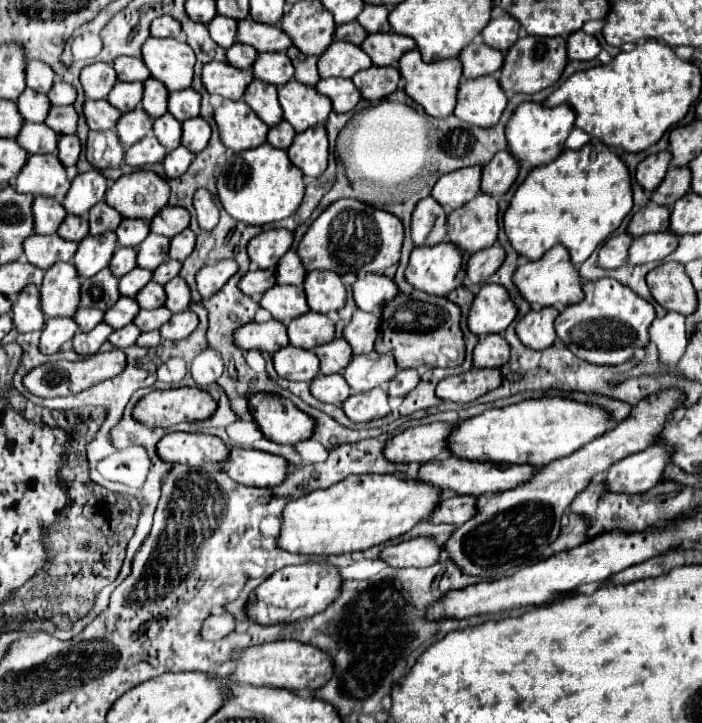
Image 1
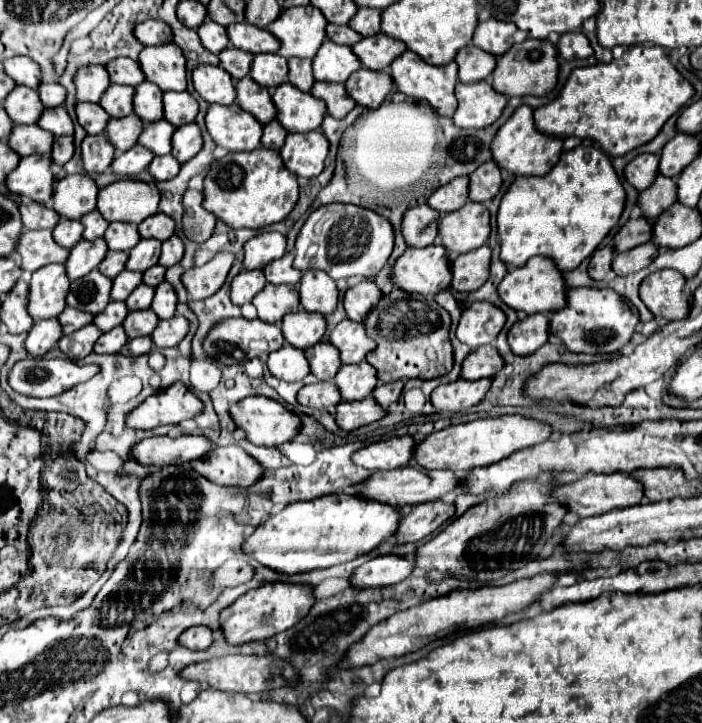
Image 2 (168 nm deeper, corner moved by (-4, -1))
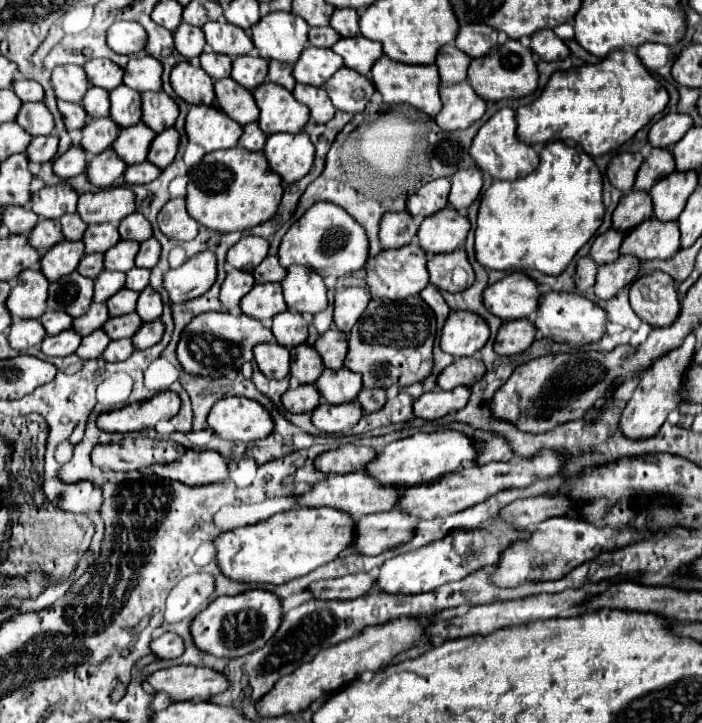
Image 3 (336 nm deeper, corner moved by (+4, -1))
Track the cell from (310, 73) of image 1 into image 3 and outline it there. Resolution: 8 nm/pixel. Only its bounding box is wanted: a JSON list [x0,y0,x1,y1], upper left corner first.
[268,60,296,90]

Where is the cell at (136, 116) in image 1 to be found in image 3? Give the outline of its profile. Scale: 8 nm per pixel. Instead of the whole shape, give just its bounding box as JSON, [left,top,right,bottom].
[80,118,120,156]

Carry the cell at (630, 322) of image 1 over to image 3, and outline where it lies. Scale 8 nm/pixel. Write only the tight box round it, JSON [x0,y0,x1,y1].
[534,292,606,346]

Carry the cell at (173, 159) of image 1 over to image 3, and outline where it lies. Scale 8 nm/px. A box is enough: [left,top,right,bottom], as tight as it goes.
[124,162,160,184]

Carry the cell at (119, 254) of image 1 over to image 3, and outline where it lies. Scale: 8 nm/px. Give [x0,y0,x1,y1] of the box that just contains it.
[78,254,102,278]

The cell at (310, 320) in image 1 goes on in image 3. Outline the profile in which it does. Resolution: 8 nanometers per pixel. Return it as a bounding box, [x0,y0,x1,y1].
[272,310,308,348]

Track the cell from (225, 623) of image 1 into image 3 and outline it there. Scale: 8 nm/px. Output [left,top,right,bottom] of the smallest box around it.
[150,632,184,660]

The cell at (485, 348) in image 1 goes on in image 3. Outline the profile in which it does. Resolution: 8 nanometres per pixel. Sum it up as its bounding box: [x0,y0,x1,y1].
[436,356,486,390]

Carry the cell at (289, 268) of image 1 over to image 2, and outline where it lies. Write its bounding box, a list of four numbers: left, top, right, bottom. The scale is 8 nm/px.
[264,252,302,284]

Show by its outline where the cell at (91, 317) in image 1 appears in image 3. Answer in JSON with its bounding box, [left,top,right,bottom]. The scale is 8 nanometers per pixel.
[38,310,72,334]

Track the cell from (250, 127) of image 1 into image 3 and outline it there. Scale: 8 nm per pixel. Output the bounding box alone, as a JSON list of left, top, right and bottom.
[184,106,242,152]

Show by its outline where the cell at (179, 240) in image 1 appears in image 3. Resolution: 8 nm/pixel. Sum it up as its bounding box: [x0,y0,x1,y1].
[136,238,160,268]

